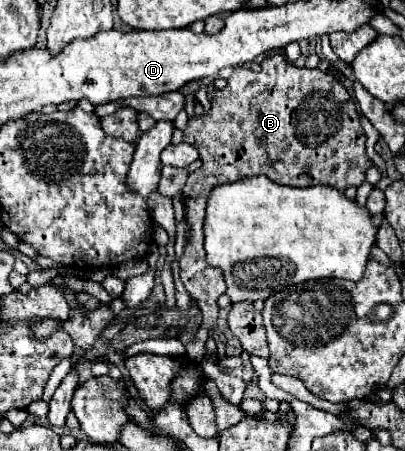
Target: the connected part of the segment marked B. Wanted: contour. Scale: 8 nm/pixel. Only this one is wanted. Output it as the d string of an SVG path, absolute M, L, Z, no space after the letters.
M283 56L265 58L261 72L253 72L245 66L235 68L227 88L215 92L211 110L189 120L183 142L193 144L203 160L203 166L189 174L183 188L185 218L191 236L179 260L181 282L203 314L203 324L197 330L195 340L187 346L187 356L193 362L201 362L205 358L209 330L217 322L217 298L227 288L223 270L207 264L203 248L205 204L211 190L219 184L237 182L243 176L267 176L277 184L297 188L315 184L337 190L349 186L357 188L365 182L365 172L373 162L365 152L365 132L361 128L357 104L345 86L319 68L297 68Z

